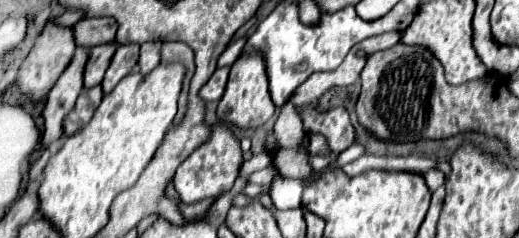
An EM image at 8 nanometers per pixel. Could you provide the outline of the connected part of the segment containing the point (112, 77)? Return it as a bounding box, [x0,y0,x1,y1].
[102,45,140,95]

